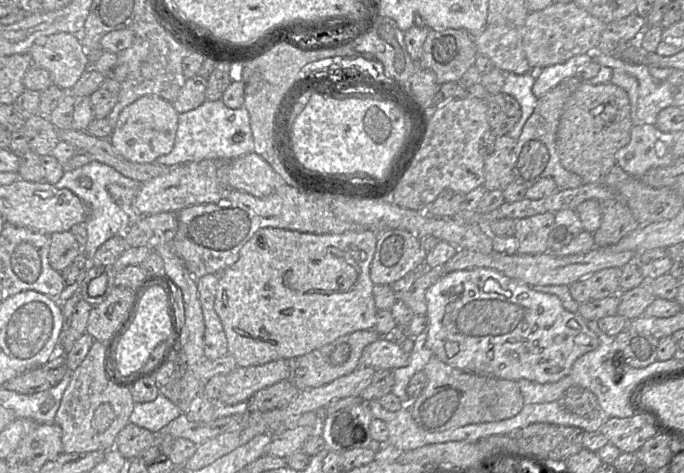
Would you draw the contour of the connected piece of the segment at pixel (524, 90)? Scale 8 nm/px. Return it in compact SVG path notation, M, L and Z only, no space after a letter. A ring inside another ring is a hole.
M530 71L521 75L512 73L505 74L505 82L501 92L515 98L521 107L521 117L508 133L514 140L519 138L525 122L535 109L537 98L532 92L532 87L537 72L538 71Z

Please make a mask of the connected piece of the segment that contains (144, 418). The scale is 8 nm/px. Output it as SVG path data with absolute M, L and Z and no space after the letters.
M160 393L151 402L135 403L129 421L157 434L182 413L182 410L175 403Z

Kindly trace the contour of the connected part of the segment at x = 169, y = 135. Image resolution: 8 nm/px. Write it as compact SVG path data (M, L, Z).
M145 95L121 110L108 139L114 150L125 159L135 163L154 163L158 157L172 151L178 115L172 102L157 95Z

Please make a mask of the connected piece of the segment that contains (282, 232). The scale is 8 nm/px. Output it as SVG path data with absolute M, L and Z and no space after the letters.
M262 228L243 246L238 260L219 276L215 310L228 341L228 352L238 367L294 359L346 334L375 328L377 307L370 266L378 239L375 230L314 234L282 228Z

